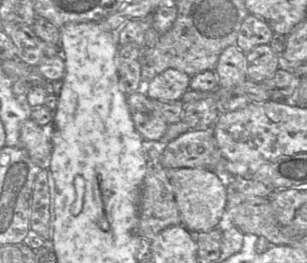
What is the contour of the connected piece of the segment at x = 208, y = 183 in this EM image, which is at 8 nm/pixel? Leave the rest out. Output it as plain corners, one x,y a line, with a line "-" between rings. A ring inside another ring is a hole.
166,168
182,224
190,232
209,232
226,221
227,185
234,178
227,172
205,168

